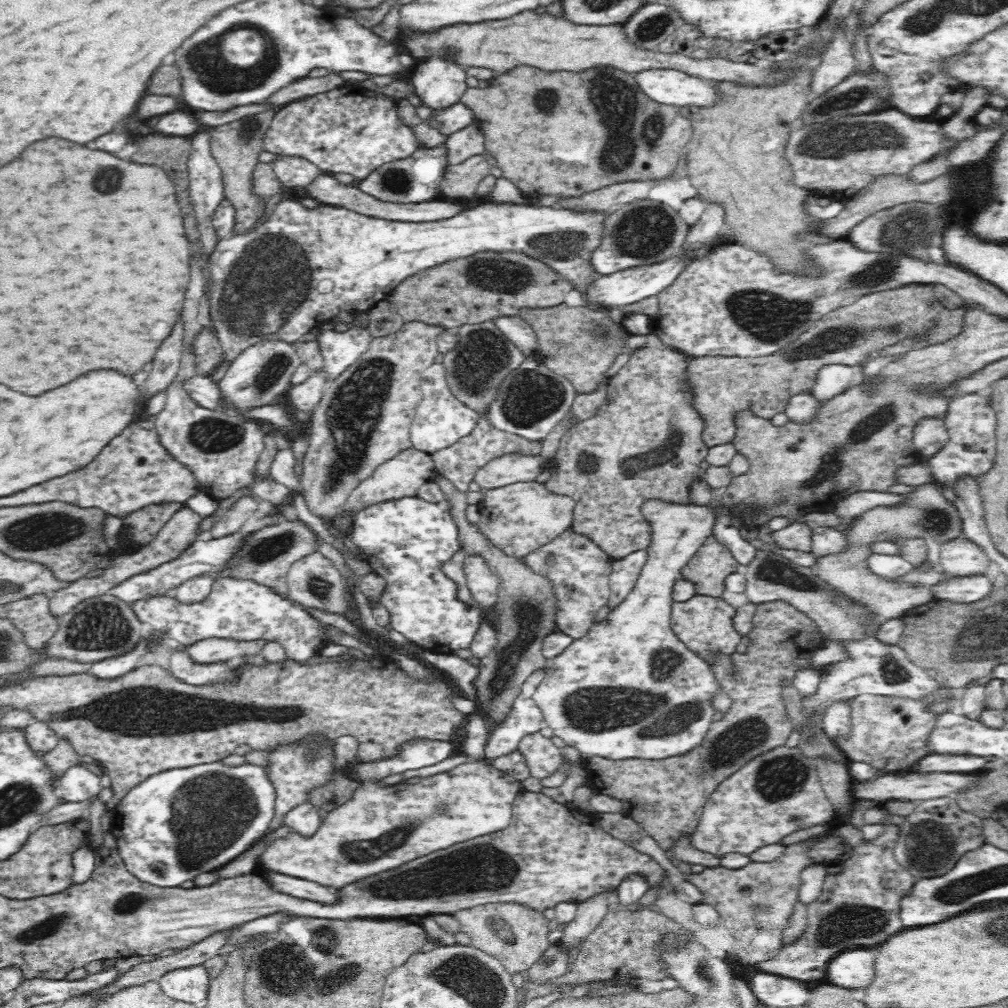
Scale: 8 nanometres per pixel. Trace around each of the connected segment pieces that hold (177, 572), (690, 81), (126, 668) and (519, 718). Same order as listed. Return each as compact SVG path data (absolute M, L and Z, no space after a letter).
M240 532L219 540L206 540L204 537L197 538L194 542L190 543L190 548L184 549L175 559L159 564L156 568L147 570L146 572L131 576L116 588L112 588L109 594L117 596L120 600L127 603L148 600L148 598L170 596L170 593L181 584L184 584L186 580L205 573L223 571L225 569L225 562L229 559L229 556L240 547L242 540L249 534L242 534Z
M651 68L633 74L637 87L649 99L676 107L703 107L717 102L714 81L688 76L677 70Z
M153 630L152 634L142 637L133 646L133 649L127 653L119 654L115 657L108 657L104 660L91 663L91 668L88 672L100 679L114 679L124 676L138 666L138 664L136 664L137 660L140 660L146 652L151 651L150 646L152 646L152 642L155 642L155 644L160 643L161 646L164 638L166 638L166 633Z
M540 669L532 672L522 684L503 722L493 729L485 749L485 759L496 760L518 751L518 745L524 736L539 732L542 728L543 716L536 706L533 694L545 677L544 669Z

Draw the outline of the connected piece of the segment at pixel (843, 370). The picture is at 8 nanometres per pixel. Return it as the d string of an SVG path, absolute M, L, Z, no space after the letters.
M831 364L824 366L818 372L815 383L810 390L812 397L823 403L836 398L846 392L848 388L856 383L860 383L861 373L857 365L844 366L841 364Z

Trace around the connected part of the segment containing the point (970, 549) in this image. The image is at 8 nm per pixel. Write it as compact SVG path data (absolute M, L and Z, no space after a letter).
M962 537L952 538L942 545L937 566L940 571L963 577L986 574L990 561L980 545Z

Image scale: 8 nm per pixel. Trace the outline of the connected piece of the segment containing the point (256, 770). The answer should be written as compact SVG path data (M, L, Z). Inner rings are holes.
M218 762L210 764L199 764L196 766L173 768L164 772L150 776L144 782L137 784L128 794L120 800L120 802L112 808L112 821L110 833L117 840L117 851L120 853L121 859L124 861L125 868L132 877L142 880L147 884L154 884L156 887L168 888L168 886L178 886L186 880L195 880L202 875L202 872L210 872L218 866L228 864L230 860L234 860L236 856L240 856L246 848L250 848L252 844L258 842L258 838L263 838L270 832L271 822L275 816L275 798L276 789L274 784L268 777L266 768L252 763L242 764L242 766L223 766Z

